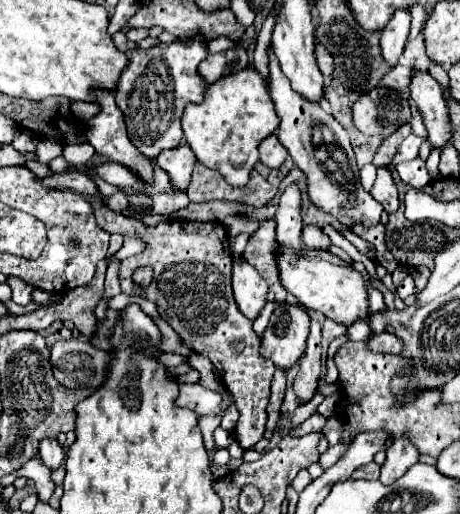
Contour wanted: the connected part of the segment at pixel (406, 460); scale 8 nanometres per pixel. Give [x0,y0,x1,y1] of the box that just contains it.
[380,436,418,484]

